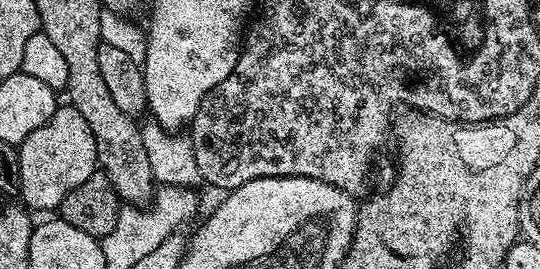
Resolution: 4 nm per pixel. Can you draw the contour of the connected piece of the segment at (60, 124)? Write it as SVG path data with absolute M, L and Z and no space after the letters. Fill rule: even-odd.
M71 105L57 106L45 123L38 125L26 141L18 144L18 150L18 166L22 172L19 198L23 206L33 212L55 212L66 193L74 193L74 189L78 189L78 185L98 169L94 133L90 133L86 117Z

